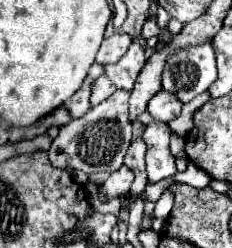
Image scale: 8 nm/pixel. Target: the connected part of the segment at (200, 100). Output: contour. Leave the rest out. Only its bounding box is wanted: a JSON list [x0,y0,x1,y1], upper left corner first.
[168,91,210,137]

